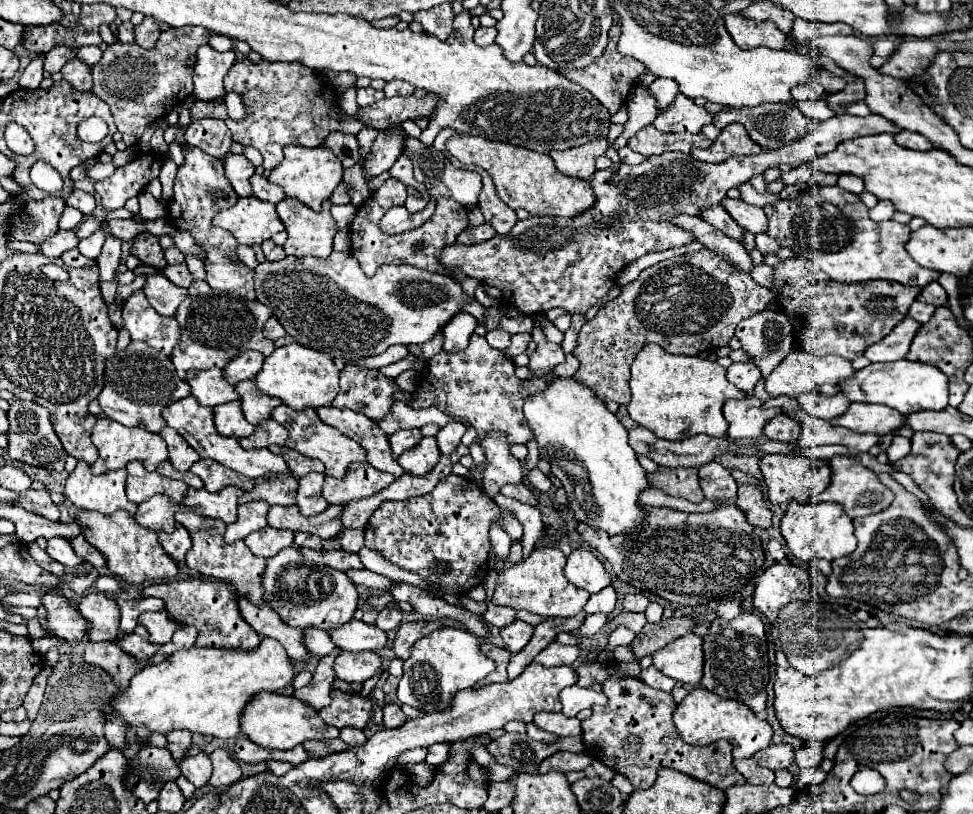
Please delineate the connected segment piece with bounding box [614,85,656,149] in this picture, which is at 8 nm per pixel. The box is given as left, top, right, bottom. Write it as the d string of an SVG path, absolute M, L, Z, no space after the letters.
M638 85L630 99L628 99L628 123L624 125L622 135L614 141L614 149L620 149L628 143L628 139L632 135L636 135L644 125L652 123L656 117L656 99L648 93L648 89L644 85Z

